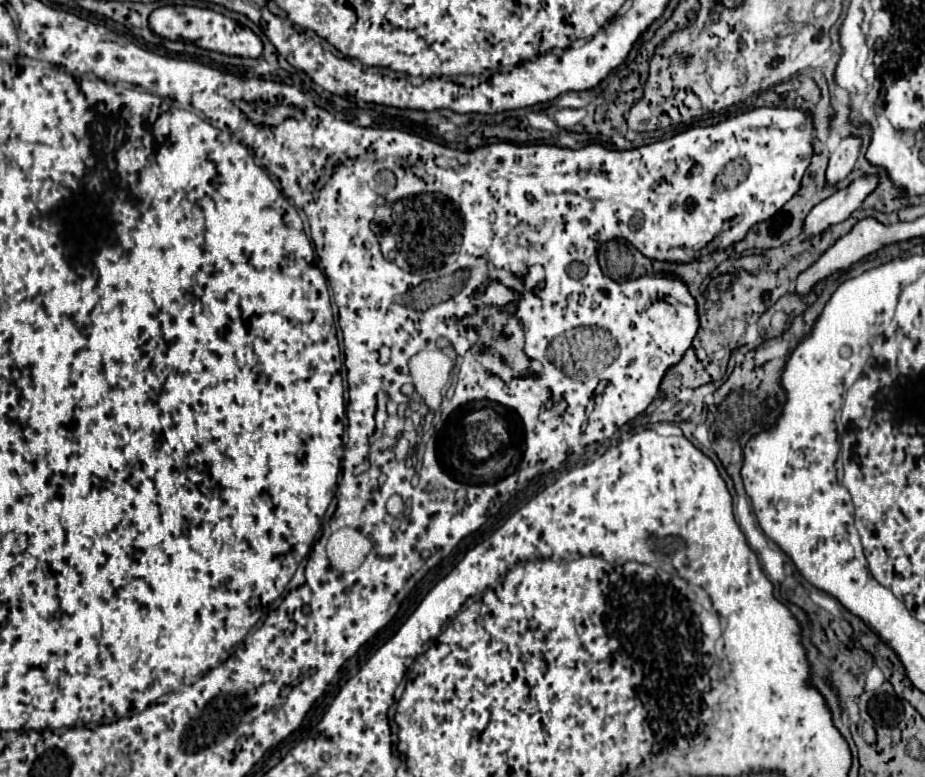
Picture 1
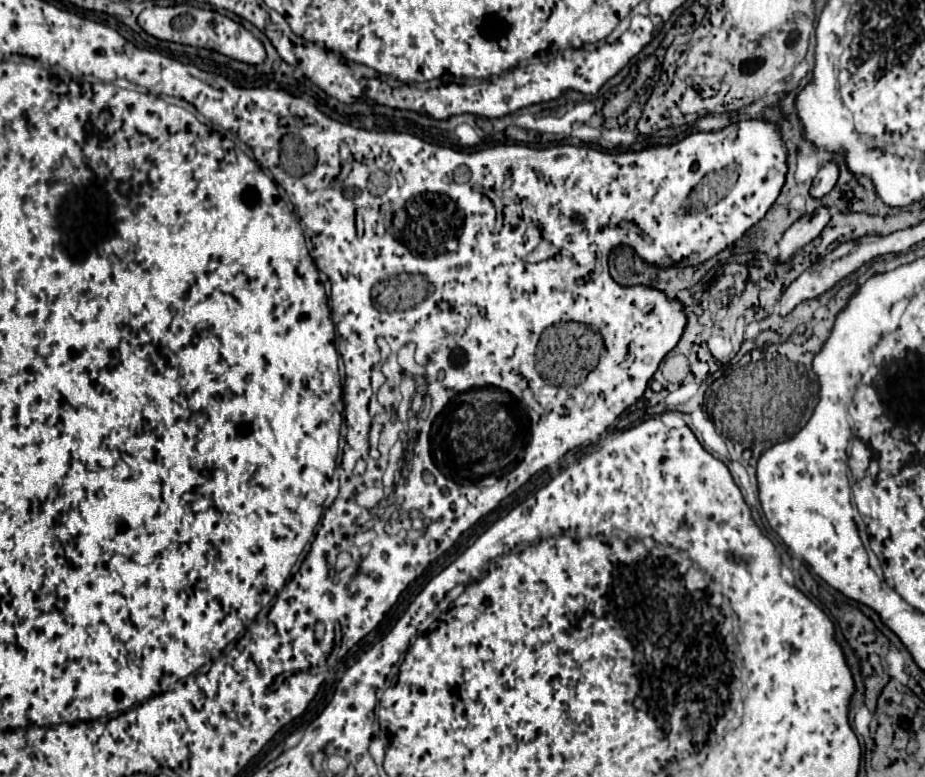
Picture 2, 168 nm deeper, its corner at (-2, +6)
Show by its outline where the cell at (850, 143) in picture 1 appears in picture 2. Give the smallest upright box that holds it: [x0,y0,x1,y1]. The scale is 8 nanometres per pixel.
[811,161,839,199]

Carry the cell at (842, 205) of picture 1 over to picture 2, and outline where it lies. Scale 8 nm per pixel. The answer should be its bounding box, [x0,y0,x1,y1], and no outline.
[779,207,831,261]

